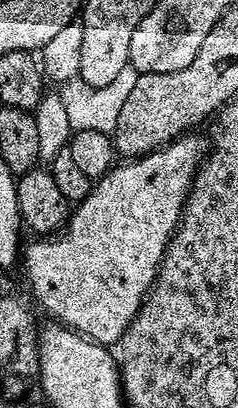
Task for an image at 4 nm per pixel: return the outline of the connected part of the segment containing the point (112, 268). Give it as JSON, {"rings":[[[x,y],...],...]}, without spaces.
{"rings":[[[185,134],[147,156],[132,158],[124,165],[113,167],[107,176],[95,181],[88,197],[75,205],[59,238],[36,238],[29,248],[27,245],[23,249],[22,268],[24,264],[24,276],[32,287],[32,296],[52,315],[49,317],[53,321],[73,328],[98,344],[112,346],[120,341],[156,283],[164,251],[172,241],[172,233],[180,227],[184,201],[205,159],[205,137],[203,140],[192,135],[196,134]]]}

